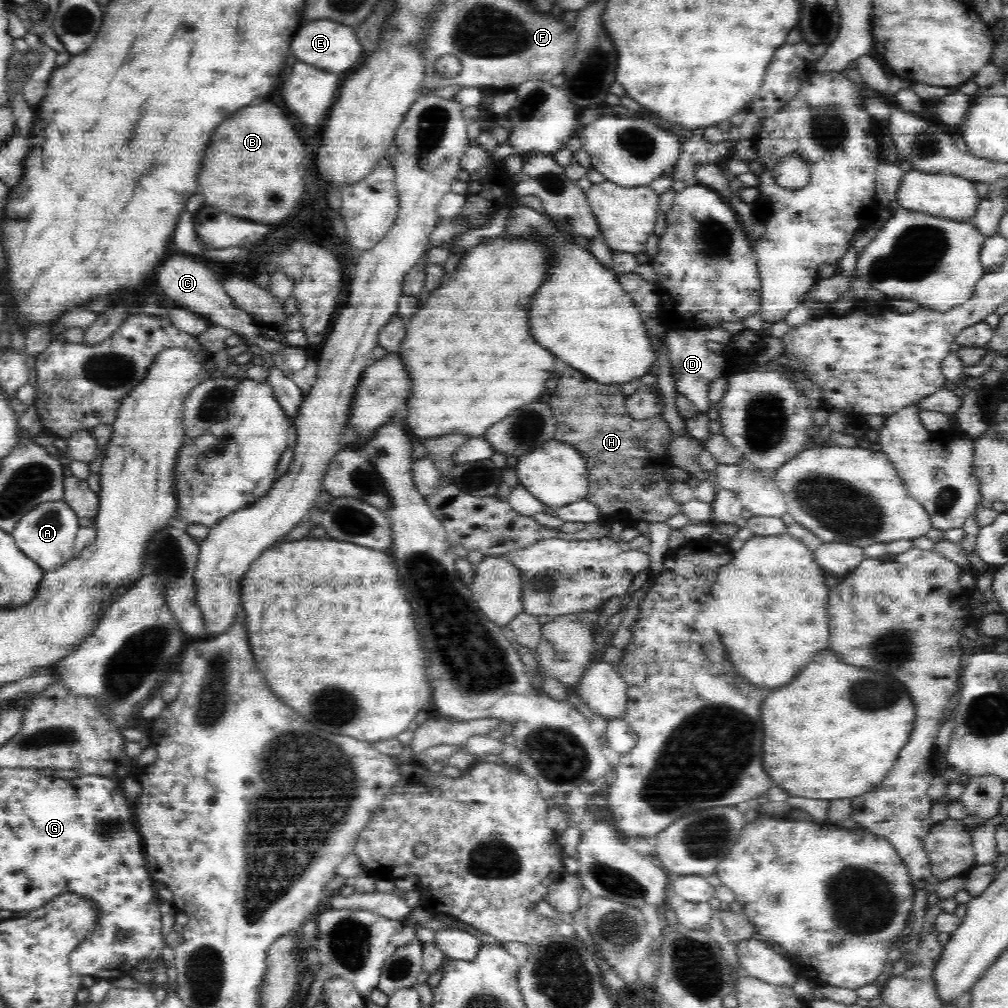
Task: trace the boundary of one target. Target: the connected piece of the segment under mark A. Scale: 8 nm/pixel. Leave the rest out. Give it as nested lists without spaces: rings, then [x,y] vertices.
[[[64,501],[46,502],[32,508],[19,522],[11,536],[15,538],[17,547],[30,560],[38,563],[42,570],[50,571],[58,568],[66,560],[74,556],[75,540],[80,530],[79,517]]]

